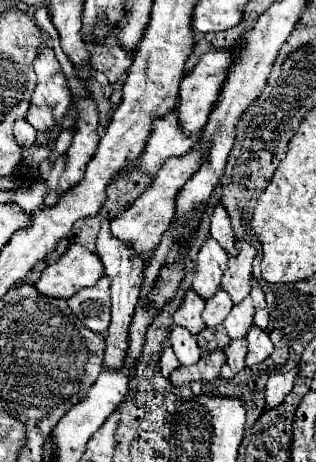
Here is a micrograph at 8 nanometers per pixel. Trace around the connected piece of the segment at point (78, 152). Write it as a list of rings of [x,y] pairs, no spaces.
[[[81,99],[81,101],[75,101],[75,107],[79,111],[79,117],[75,123],[77,131],[73,135],[71,147],[67,149],[67,169],[59,179],[59,187],[63,191],[79,183],[79,179],[85,173],[85,165],[89,163],[89,159],[93,157],[93,151],[99,145],[99,129],[97,129],[99,117],[93,101]]]

